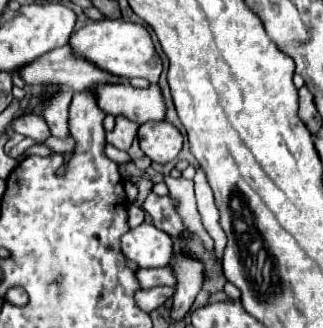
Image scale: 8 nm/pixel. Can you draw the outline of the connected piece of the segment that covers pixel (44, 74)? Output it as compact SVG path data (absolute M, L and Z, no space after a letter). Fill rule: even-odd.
M70 44L46 52L46 56L40 56L34 60L34 64L28 64L18 72L26 84L60 84L68 86L72 90L82 90L94 84L114 84L114 82L126 82L120 76L112 76L110 72L104 72L102 68L96 68L92 62L80 58L74 54Z

